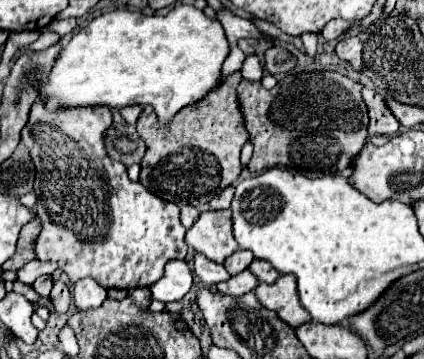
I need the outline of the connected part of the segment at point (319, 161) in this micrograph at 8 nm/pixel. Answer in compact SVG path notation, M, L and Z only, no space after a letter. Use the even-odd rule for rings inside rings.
M338 72L286 76L284 80L278 80L272 90L266 90L260 82L242 80L238 98L244 110L250 142L254 144L248 170L258 174L266 168L284 166L308 178L318 178L320 172L338 174L348 168L368 136L368 112L360 90L360 82Z

